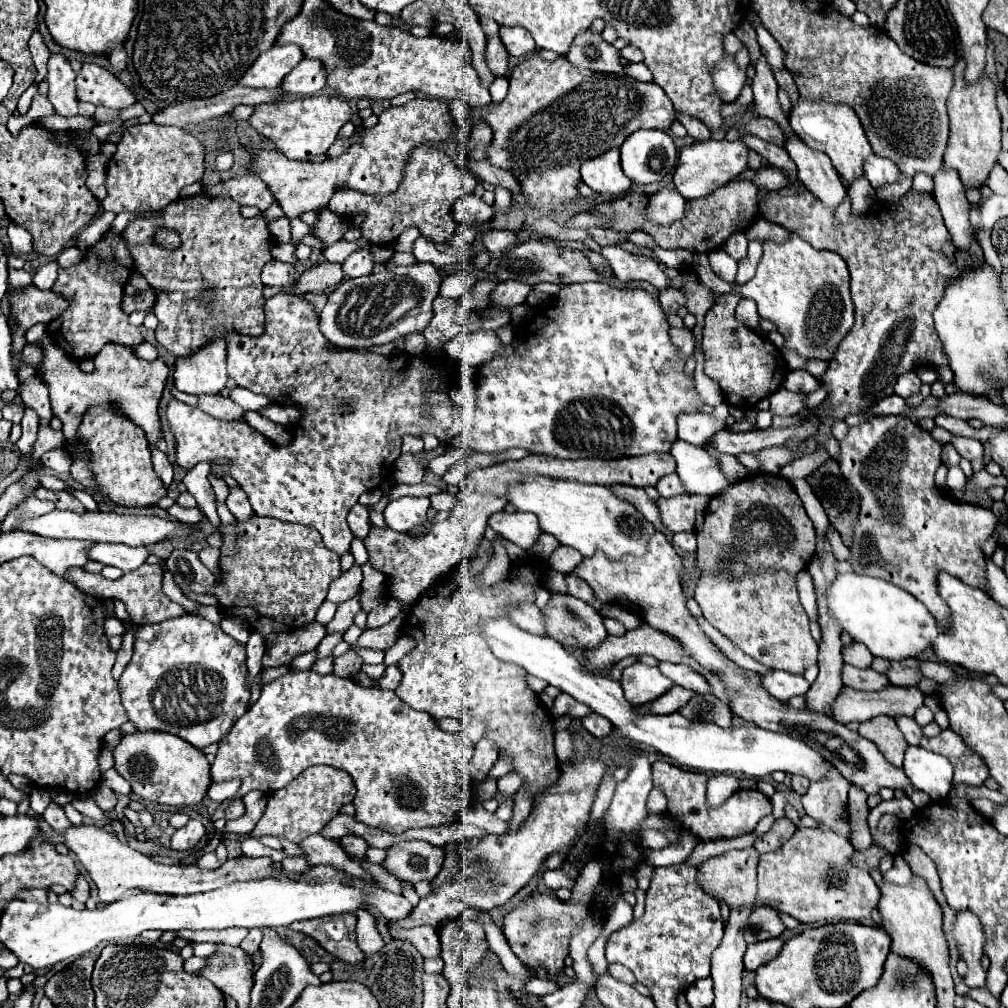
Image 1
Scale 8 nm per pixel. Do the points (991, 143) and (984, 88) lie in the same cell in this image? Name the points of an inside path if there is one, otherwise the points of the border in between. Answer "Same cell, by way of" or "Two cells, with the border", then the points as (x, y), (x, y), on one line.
Same cell, by way of (984, 115)

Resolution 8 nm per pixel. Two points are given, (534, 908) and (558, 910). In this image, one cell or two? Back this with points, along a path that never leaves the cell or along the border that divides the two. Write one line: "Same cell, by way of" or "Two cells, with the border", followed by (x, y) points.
Same cell, by way of (546, 910)

